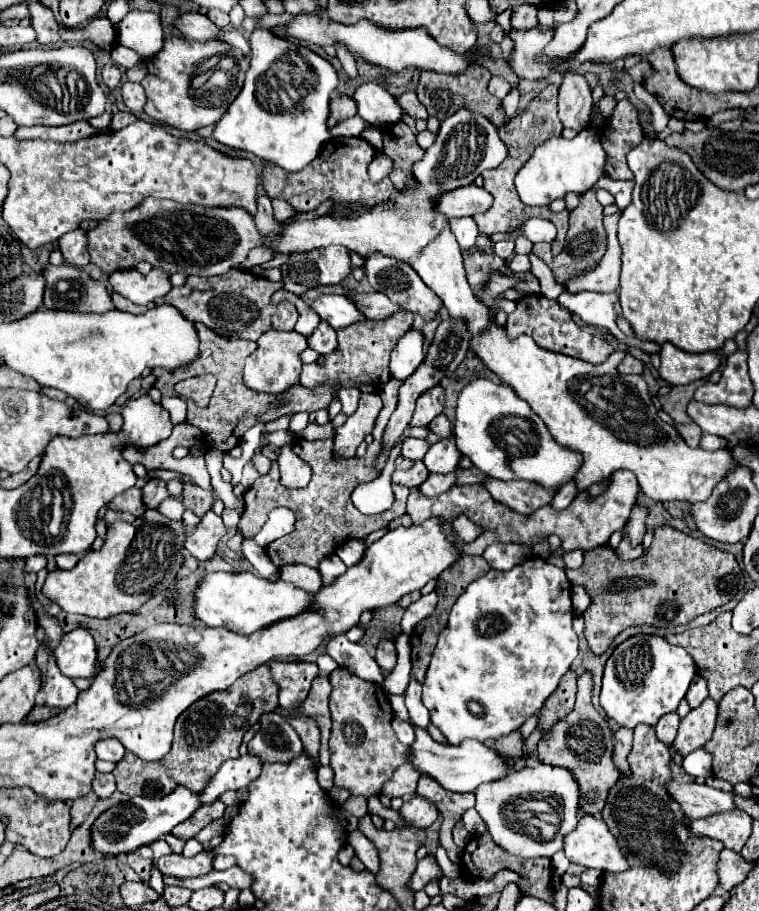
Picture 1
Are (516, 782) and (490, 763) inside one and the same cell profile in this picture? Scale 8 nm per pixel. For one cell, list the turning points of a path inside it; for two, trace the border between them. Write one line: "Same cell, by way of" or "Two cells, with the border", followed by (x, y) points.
Two cells, with the border (474, 792), (482, 784), (501, 780), (503, 777), (508, 776), (512, 770), (524, 768), (524, 766), (527, 766), (532, 761)

